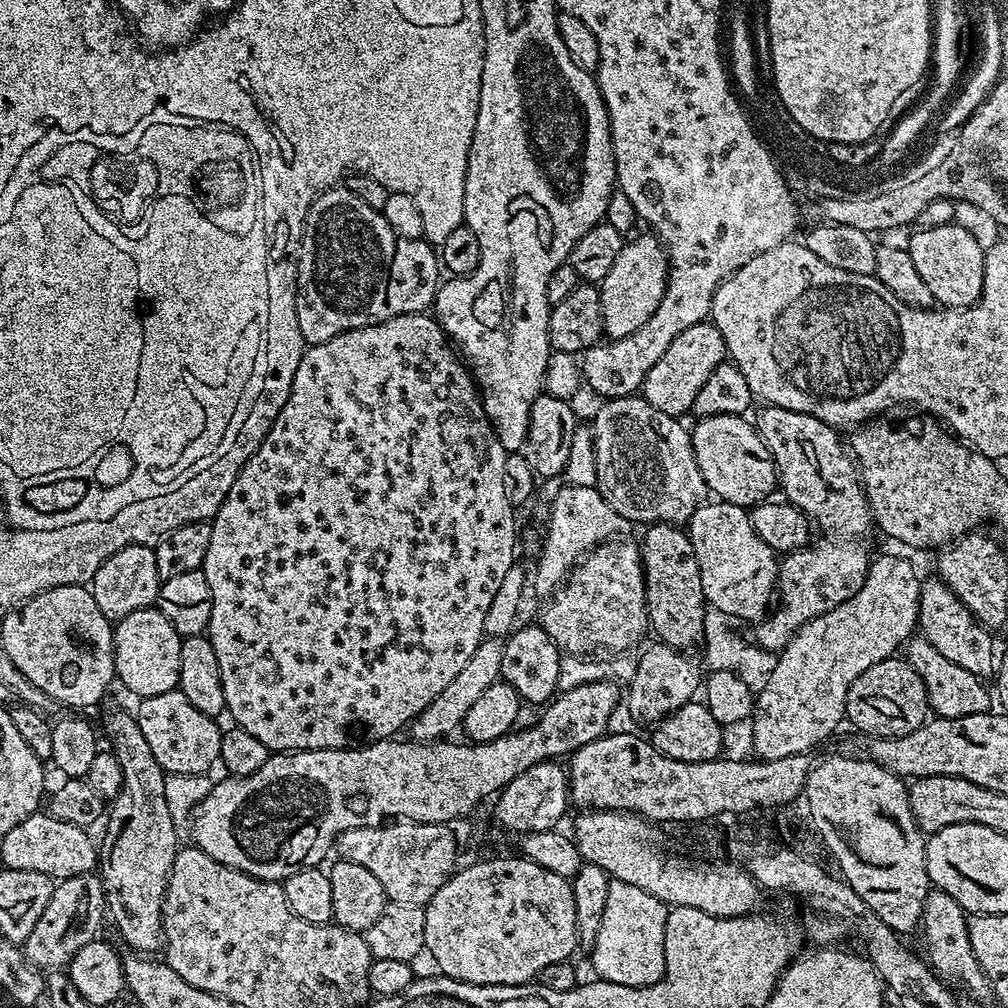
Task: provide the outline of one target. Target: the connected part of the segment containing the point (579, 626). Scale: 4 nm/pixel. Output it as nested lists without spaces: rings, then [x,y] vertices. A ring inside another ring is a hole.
[[[613,538],[611,540],[606,540],[604,543],[598,545],[596,548],[592,549],[587,556],[583,557],[577,563],[576,567],[568,573],[568,579],[552,593],[551,596],[547,597],[543,601],[544,609],[540,612],[540,617],[538,617],[538,623],[540,629],[542,629],[550,639],[556,643],[556,647],[560,649],[561,653],[583,657],[585,654],[600,654],[600,652],[605,648],[608,652],[624,652],[627,648],[632,648],[640,639],[644,636],[644,631],[647,633],[649,631],[650,625],[648,623],[648,603],[646,602],[646,590],[644,589],[644,564],[640,561],[640,549],[634,543],[631,544],[628,538]]]

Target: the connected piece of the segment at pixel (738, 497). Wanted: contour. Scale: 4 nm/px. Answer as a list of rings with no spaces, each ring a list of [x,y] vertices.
[[[730,414],[701,416],[695,421],[696,425],[691,425],[690,431],[694,458],[698,462],[698,470],[702,470],[709,493],[727,504],[751,509],[763,504],[777,491],[778,477],[770,450],[760,433],[746,421],[744,416]]]

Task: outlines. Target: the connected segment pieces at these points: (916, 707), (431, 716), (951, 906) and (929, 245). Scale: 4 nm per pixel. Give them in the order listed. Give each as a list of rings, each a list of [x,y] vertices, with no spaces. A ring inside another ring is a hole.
[[[889,658],[870,666],[854,682],[846,698],[846,720],[868,738],[882,736],[905,736],[918,730],[930,716],[928,695],[918,670],[910,666],[907,659]]]
[[[485,638],[481,640],[478,650],[474,650],[474,654],[470,654],[466,666],[462,666],[462,671],[450,681],[450,686],[446,686],[446,690],[442,690],[442,694],[438,694],[438,698],[434,698],[434,702],[430,702],[430,706],[426,706],[426,710],[419,712],[415,720],[412,721],[410,725],[411,739],[416,742],[440,742],[451,737],[448,735],[455,728],[457,731],[463,725],[470,706],[474,706],[474,702],[478,702],[478,698],[482,698],[484,691],[500,676],[503,653],[504,646],[499,639]]]
[[[932,888],[924,903],[924,918],[922,933],[924,932],[923,959],[942,981],[949,985],[961,984],[972,998],[988,996],[990,985],[982,966],[978,966],[978,958],[974,958],[974,950],[970,946],[968,933],[968,916],[961,904],[950,894],[940,888]]]
[[[960,222],[920,228],[906,241],[906,247],[910,258],[914,258],[919,276],[926,281],[930,294],[934,294],[937,305],[962,309],[980,301],[986,248],[976,241],[976,236],[970,229],[963,228]]]

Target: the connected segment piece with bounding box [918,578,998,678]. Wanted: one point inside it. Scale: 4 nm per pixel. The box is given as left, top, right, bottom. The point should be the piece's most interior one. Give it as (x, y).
(946, 622)

